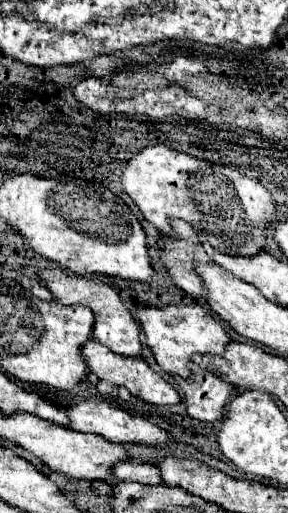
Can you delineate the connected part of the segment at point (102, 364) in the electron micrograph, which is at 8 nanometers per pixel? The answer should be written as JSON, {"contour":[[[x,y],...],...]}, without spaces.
{"contour":[[[95,339],[87,341],[83,345],[83,357],[87,359],[93,375],[97,375],[99,379],[109,381],[117,387],[129,389],[131,395],[135,395],[135,397],[151,403],[151,405],[179,405],[181,403],[181,395],[177,393],[177,389],[173,385],[169,385],[169,381],[165,381],[159,373],[155,373],[143,359],[131,359],[131,357],[115,355]]]}

